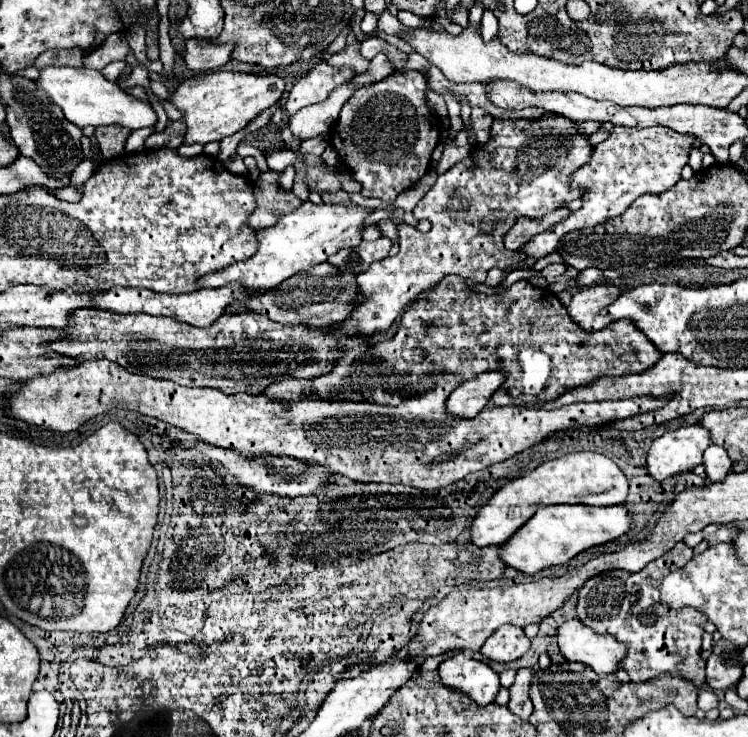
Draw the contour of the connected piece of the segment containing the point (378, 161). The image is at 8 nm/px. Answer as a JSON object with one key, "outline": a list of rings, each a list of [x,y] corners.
{"outline":[[[394,72],[392,76],[364,86],[352,96],[340,112],[336,126],[330,132],[330,144],[338,150],[344,164],[352,170],[352,178],[362,184],[362,196],[380,198],[394,204],[396,196],[414,186],[430,168],[432,150],[440,142],[440,120],[426,104],[426,78],[422,72]]]}

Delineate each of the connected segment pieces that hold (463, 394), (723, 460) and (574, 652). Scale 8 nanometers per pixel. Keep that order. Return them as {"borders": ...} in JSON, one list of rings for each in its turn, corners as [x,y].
{"borders":[[[[484,372],[468,382],[462,382],[446,400],[448,416],[474,418],[480,410],[484,410],[488,398],[500,388],[502,382],[502,372]]],[[[712,444],[706,448],[704,452],[704,468],[706,468],[706,476],[712,480],[712,482],[722,482],[726,478],[726,474],[732,470],[732,460],[728,458],[726,450]]],[[[578,618],[566,620],[558,628],[558,648],[570,662],[590,666],[598,676],[618,670],[618,662],[626,656],[624,644],[612,636],[596,634]]]]}

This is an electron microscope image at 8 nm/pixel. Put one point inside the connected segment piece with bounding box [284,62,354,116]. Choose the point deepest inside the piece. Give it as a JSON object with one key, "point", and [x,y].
{"point":[314,87]}

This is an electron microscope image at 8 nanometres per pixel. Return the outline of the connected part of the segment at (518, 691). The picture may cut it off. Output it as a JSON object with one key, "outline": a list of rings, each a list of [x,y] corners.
{"outline":[[[520,668],[516,674],[516,682],[510,686],[510,702],[508,708],[518,714],[522,720],[528,720],[532,714],[532,700],[530,700],[530,682],[536,676],[536,668]]]}

